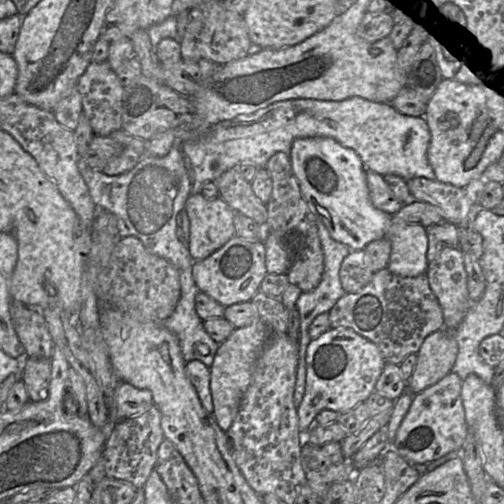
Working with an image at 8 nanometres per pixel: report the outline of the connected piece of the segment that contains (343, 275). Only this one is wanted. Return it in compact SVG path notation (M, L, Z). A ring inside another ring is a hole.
M365 250L351 251L341 264L340 281L346 293L356 293L374 273L365 264Z

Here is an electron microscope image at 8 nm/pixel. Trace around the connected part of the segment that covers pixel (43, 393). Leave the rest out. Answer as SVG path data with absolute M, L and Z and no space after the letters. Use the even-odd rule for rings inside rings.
M23 358L22 380L26 386L29 400L44 401L48 397L51 374L51 359Z

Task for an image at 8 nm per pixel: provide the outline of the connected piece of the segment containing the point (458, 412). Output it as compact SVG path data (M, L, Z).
M453 371L434 385L414 396L389 448L409 464L431 463L451 452L460 451L468 434L461 391L463 380Z

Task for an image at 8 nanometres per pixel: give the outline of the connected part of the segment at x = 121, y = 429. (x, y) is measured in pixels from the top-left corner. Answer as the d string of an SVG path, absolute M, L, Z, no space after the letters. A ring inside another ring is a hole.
M154 404L140 415L117 422L103 449L105 475L129 482L136 489L142 488L155 469L158 449L164 439L161 413Z

